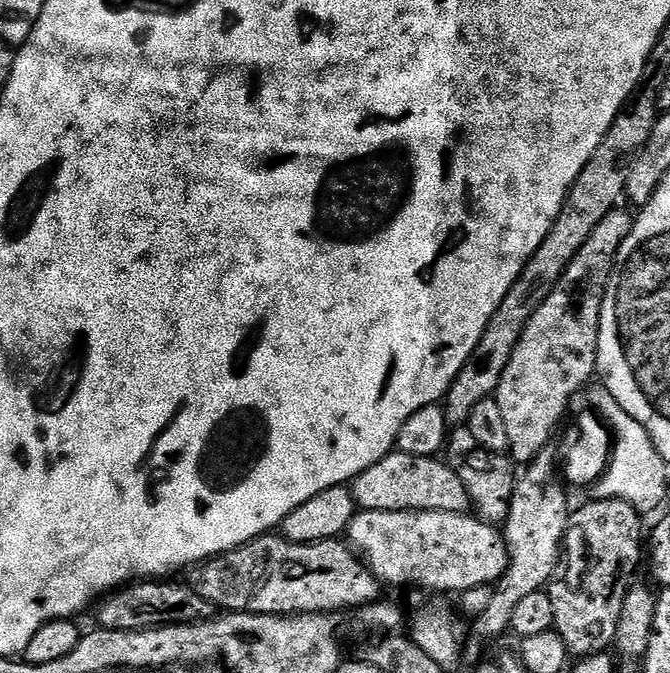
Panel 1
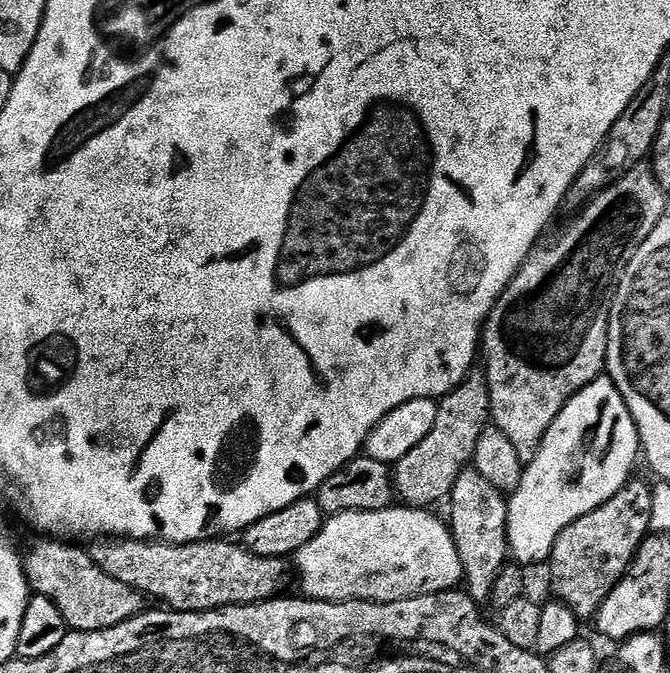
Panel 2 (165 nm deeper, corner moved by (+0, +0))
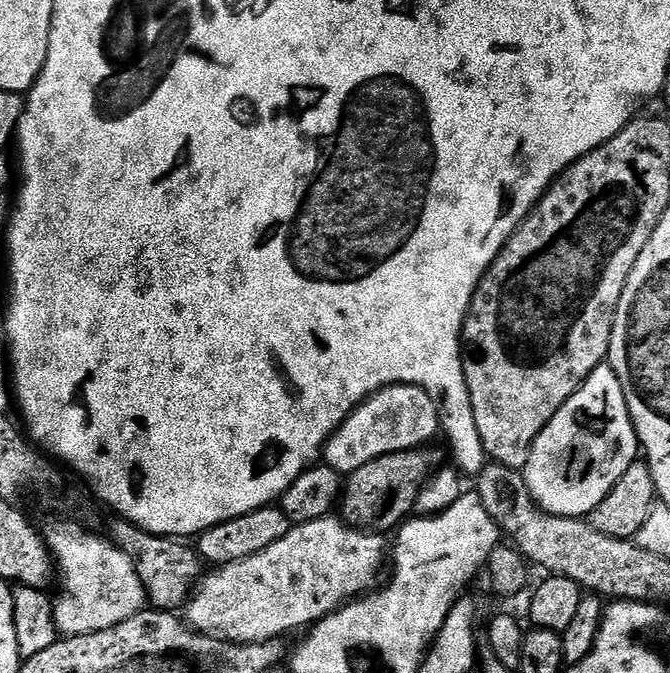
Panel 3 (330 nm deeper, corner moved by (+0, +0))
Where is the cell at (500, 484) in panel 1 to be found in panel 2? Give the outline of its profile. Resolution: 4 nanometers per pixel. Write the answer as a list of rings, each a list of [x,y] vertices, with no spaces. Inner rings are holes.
[[[471,466],[462,470],[454,482],[450,497],[452,520],[450,527],[454,544],[458,546],[458,556],[462,558],[464,571],[463,583],[470,599],[480,606],[487,605],[492,599],[494,578],[509,563],[508,550],[508,501],[505,493],[500,492],[478,470]]]

